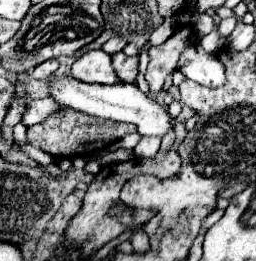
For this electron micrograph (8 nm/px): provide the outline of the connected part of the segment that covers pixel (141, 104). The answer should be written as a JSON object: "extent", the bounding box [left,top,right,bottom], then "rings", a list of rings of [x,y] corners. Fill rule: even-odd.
{"extent":[50,76,172,136],"rings":[[[62,76],[52,82],[50,92],[58,104],[70,106],[84,114],[98,116],[104,120],[114,120],[114,122],[130,122],[138,128],[140,136],[164,136],[166,132],[172,130],[172,118],[166,112],[166,108],[160,106],[158,102],[154,102],[152,98],[144,96],[136,84],[102,86],[102,84],[86,84],[72,76]]]}

